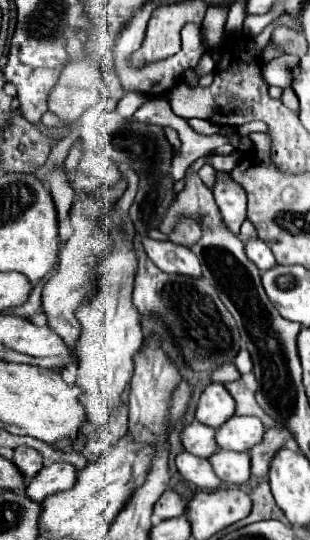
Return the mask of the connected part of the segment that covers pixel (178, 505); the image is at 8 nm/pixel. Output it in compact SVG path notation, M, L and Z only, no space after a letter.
M166 490L154 504L154 518L158 520L176 518L176 516L182 516L184 510L186 510L186 502L182 500L182 496L174 490Z

